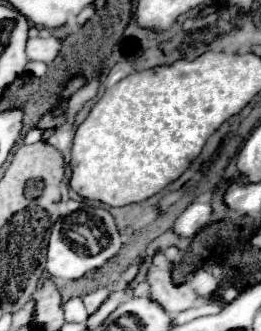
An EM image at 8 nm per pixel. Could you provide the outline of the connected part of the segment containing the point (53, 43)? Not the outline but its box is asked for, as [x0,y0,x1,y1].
[26,36,62,64]

